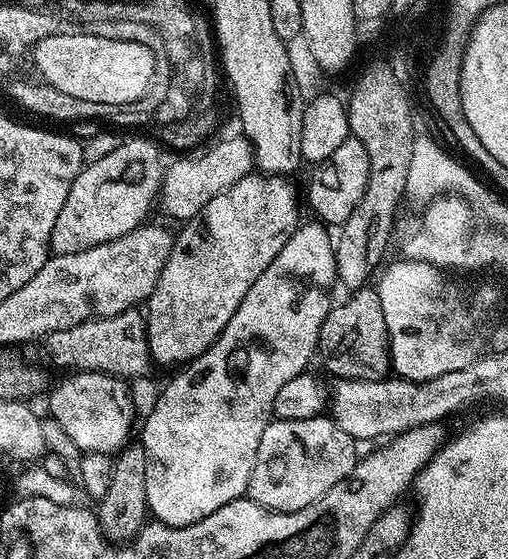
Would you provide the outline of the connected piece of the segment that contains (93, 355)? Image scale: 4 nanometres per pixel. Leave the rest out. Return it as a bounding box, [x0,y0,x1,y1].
[44,308,152,377]

